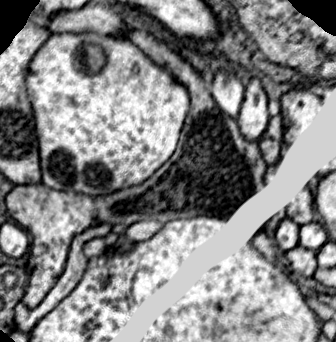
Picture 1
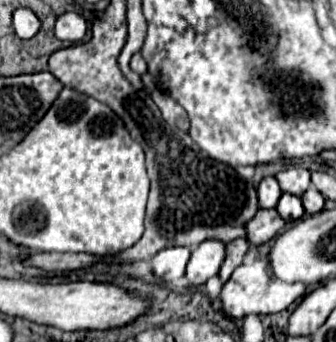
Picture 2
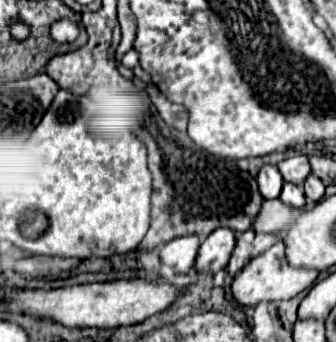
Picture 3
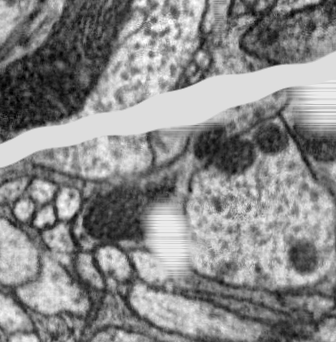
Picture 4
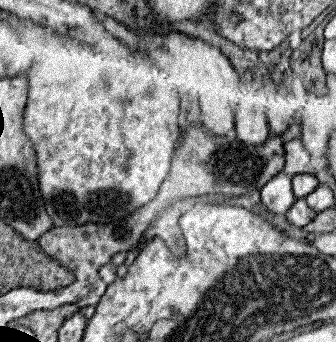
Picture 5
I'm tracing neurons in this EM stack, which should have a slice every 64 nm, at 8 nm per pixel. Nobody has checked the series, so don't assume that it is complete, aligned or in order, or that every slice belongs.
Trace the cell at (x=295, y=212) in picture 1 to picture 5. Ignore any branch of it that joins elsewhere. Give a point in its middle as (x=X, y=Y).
(x=297, y=160)

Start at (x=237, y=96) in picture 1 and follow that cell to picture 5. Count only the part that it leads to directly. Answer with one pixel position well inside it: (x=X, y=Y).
(x=218, y=116)

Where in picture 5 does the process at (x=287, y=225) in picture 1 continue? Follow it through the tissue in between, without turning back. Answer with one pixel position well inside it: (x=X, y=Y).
(x=276, y=195)

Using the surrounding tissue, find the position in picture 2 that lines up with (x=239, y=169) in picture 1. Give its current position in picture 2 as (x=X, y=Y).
(x=216, y=216)

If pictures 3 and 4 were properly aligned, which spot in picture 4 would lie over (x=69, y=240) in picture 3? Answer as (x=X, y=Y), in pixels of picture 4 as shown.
(x=269, y=271)

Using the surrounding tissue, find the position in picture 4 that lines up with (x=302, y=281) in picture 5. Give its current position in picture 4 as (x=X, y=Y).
(x=14, y=102)

